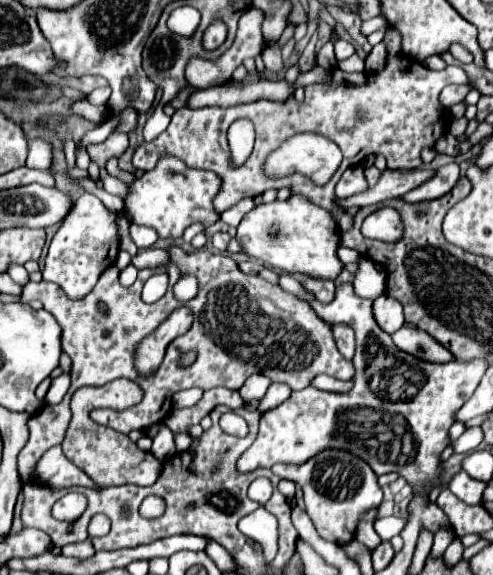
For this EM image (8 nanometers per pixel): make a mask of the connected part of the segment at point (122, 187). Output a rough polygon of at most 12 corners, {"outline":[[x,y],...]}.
{"outline":[[100,168],[103,188],[107,192],[125,198],[129,184],[107,174]]}

